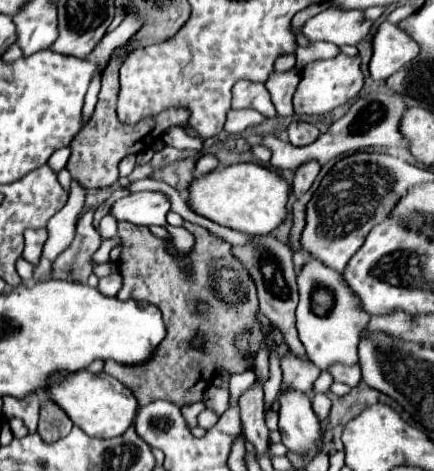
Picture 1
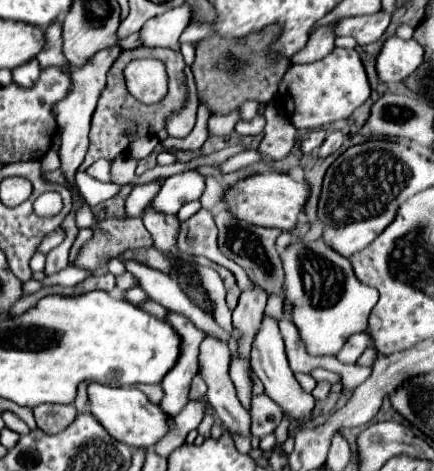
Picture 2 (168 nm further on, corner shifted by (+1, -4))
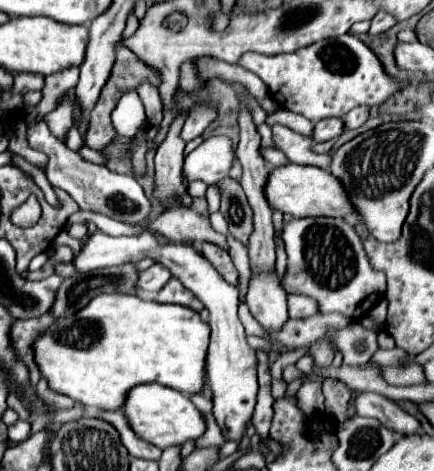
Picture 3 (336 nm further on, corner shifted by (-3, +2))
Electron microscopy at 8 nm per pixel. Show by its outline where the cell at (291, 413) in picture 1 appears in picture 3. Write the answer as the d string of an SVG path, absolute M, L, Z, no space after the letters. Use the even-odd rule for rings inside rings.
M275 270L253 272L245 298L253 318L267 330L279 330L289 318L287 292L279 284L279 276Z

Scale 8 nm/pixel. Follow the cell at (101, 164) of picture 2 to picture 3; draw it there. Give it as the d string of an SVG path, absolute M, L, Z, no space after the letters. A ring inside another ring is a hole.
M71 126L71 128L67 130L67 138L65 138L65 144L67 144L71 150L75 150L75 152L81 148L83 140L81 140L81 134L79 134L79 130L77 130L75 126Z

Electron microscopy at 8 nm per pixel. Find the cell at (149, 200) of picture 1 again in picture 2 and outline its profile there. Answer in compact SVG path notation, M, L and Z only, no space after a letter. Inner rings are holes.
M193 170L169 176L147 208L153 208L155 212L165 212L165 214L177 214L183 204L191 200L199 200L203 188L205 188L203 176Z

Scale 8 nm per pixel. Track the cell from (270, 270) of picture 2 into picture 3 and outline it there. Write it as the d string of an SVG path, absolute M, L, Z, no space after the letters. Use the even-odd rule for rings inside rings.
M227 176L217 182L217 188L221 194L221 214L229 224L229 232L237 240L247 244L253 232L253 210L245 198L241 184L231 176Z

